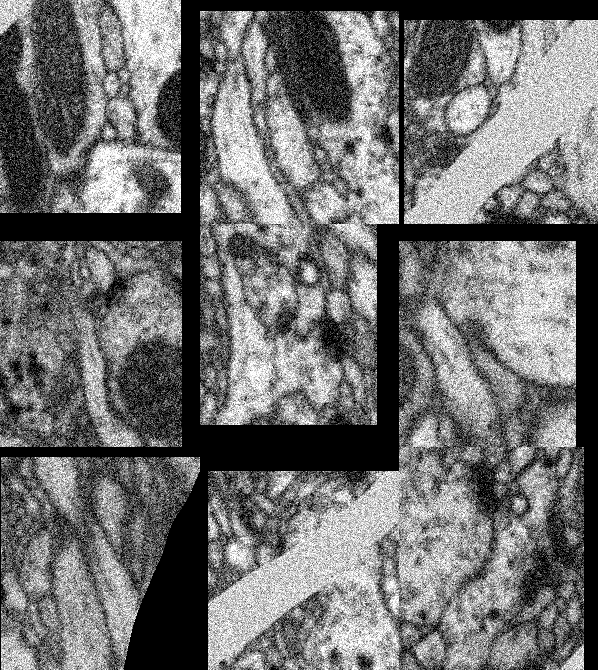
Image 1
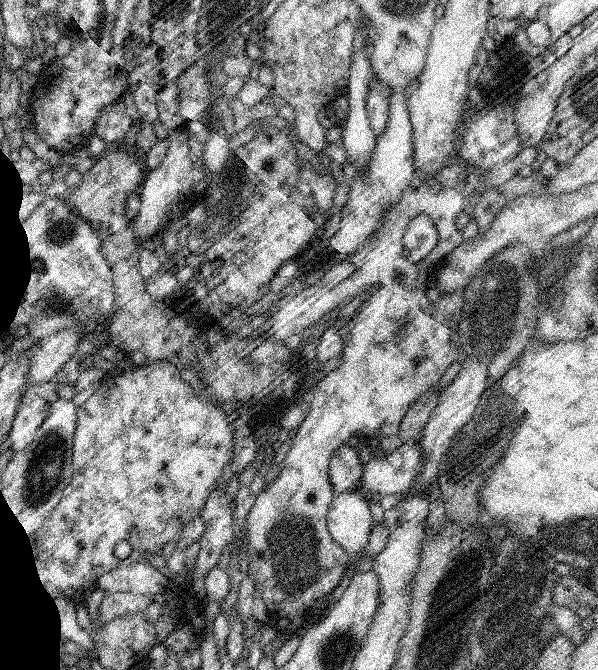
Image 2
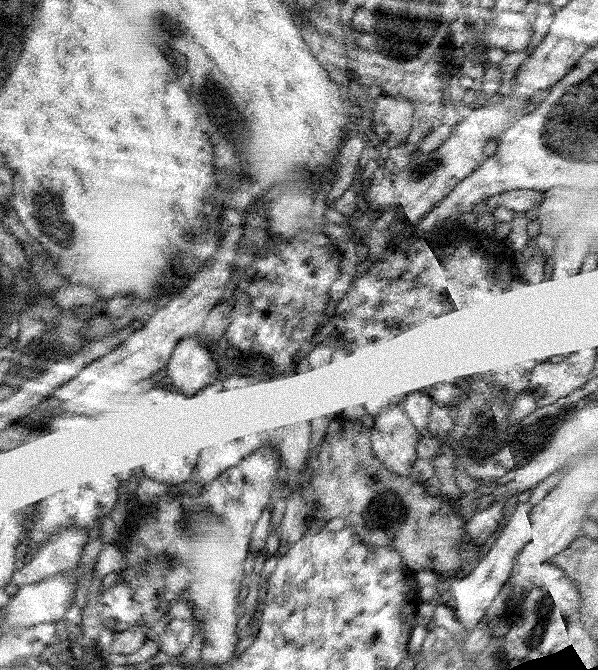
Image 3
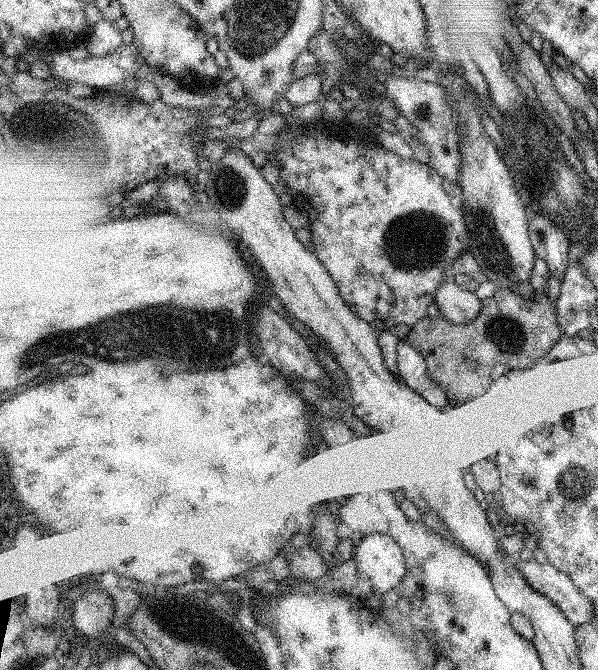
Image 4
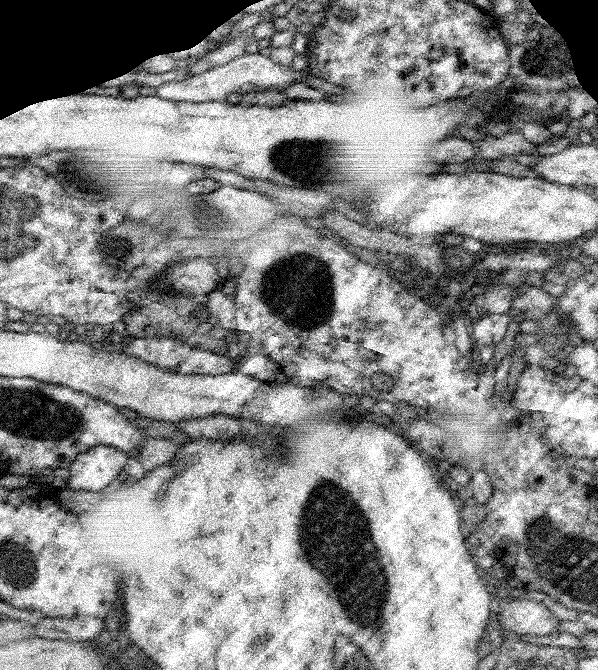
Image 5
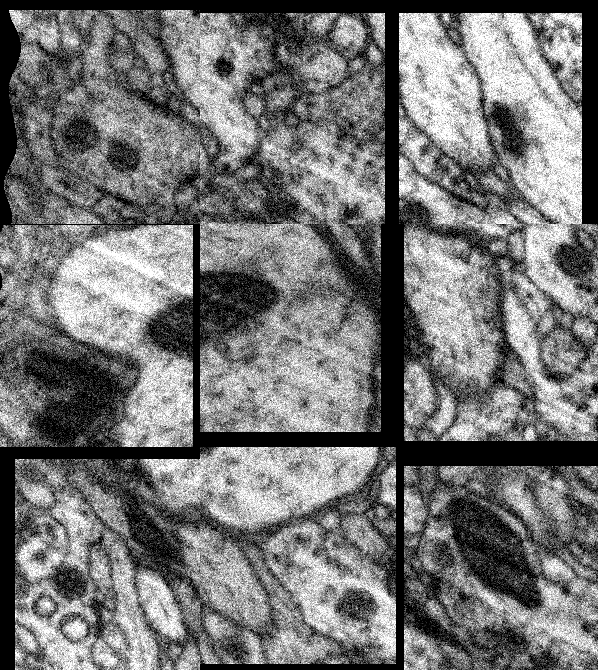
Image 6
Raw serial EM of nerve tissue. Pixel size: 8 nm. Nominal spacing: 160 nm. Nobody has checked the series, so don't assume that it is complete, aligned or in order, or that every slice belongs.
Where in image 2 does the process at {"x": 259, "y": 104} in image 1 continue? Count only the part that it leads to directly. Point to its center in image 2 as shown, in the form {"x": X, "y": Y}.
{"x": 377, "y": 109}

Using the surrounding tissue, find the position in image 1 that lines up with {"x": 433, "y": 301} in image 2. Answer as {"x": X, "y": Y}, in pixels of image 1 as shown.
{"x": 339, "y": 312}

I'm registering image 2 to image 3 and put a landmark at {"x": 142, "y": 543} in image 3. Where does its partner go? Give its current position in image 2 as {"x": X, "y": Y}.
{"x": 301, "y": 592}

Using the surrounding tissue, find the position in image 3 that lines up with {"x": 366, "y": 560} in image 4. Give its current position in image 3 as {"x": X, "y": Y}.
{"x": 145, "y": 391}

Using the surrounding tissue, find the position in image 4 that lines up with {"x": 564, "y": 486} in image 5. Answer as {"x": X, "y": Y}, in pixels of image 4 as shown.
{"x": 138, "y": 113}

